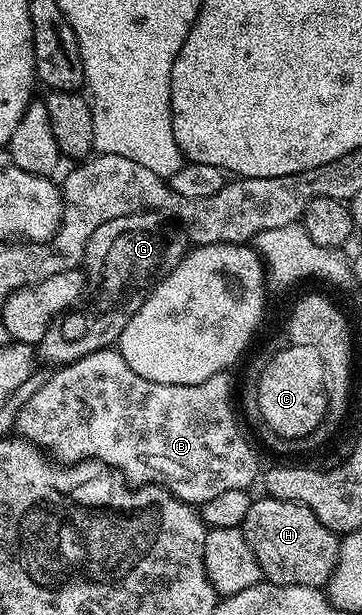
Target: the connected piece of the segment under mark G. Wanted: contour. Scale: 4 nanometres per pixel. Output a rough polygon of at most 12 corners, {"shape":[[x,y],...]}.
{"shape":[[160,212],[112,218],[82,253],[84,302],[36,346],[61,366],[117,345],[188,240]]}

